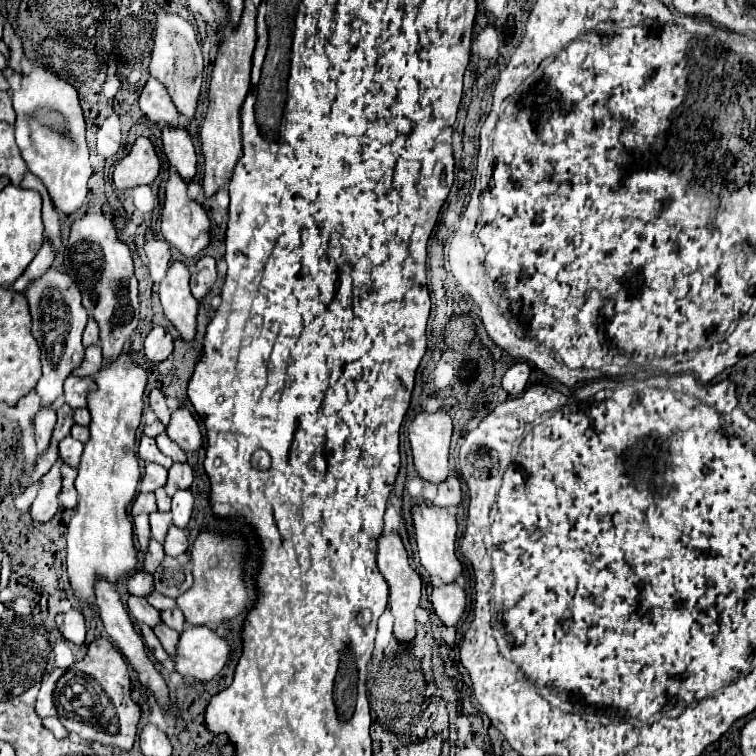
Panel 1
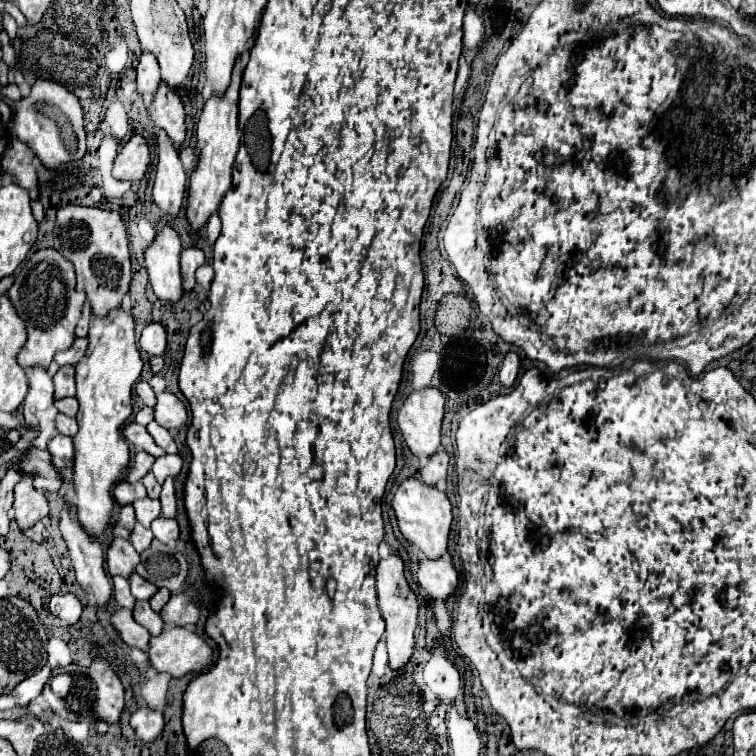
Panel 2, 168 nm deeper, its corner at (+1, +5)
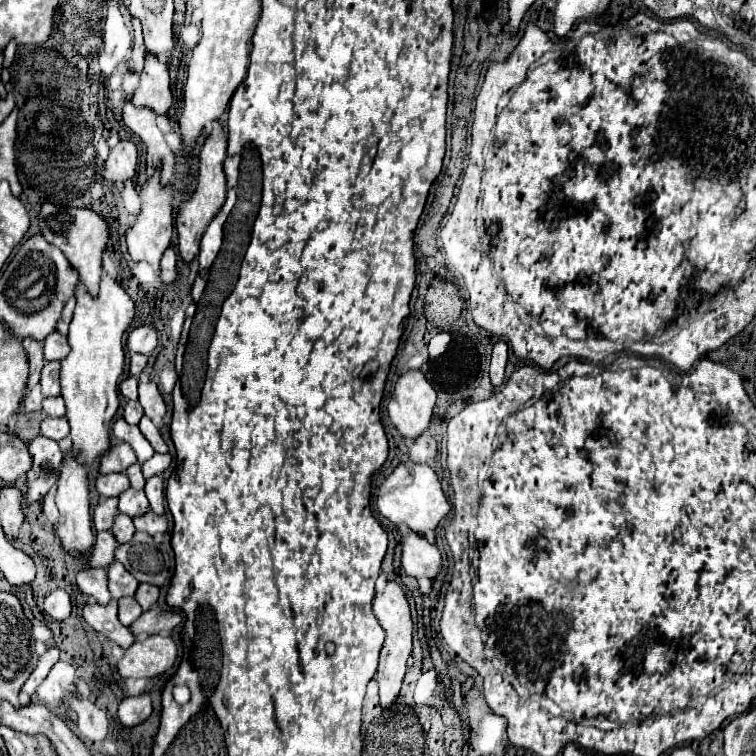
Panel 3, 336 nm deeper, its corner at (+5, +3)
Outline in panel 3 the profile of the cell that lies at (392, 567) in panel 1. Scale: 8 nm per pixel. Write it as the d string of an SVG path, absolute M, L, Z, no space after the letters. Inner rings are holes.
M389 582L385 586L385 590L381 594L375 596L373 600L373 612L381 624L381 628L385 630L385 644L381 650L381 658L379 658L379 668L377 668L377 682L379 682L379 704L381 708L389 710L401 690L401 682L407 670L407 658L411 654L411 632L413 632L413 622L411 622L411 610L409 610L409 602L405 598L405 592L399 584Z

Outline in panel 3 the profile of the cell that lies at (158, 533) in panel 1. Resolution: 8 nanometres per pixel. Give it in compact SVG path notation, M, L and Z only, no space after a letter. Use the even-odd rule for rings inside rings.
M129 488L129 490L119 494L119 506L117 508L119 508L121 514L127 514L127 516L133 518L133 516L139 516L139 514L147 512L149 510L149 502L147 502L143 490Z

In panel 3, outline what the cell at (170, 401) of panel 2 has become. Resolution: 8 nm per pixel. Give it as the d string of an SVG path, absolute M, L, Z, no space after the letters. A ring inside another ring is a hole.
M139 382L139 404L143 406L145 416L149 416L155 424L161 424L167 406L155 382Z

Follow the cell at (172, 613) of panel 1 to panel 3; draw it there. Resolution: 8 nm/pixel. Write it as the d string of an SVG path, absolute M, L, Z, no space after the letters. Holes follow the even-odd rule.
M139 584L139 588L137 588L133 598L141 604L143 610L149 610L157 602L157 598L159 598L159 588L151 586L151 584Z

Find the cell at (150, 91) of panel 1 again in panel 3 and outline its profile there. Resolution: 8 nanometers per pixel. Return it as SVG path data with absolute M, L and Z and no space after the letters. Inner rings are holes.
M131 18L133 22L133 30L135 30L135 38L133 38L133 54L131 54L131 64L135 72L143 70L143 60L145 60L145 44L143 44L143 36L141 36L141 24L137 22L137 18Z

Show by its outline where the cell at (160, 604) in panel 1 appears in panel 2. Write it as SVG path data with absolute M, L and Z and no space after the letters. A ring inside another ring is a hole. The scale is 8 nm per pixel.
M137 572L131 574L129 584L131 584L131 594L133 594L137 600L151 600L151 596L157 592L157 586L155 586L155 584L149 584L147 580L143 580Z

